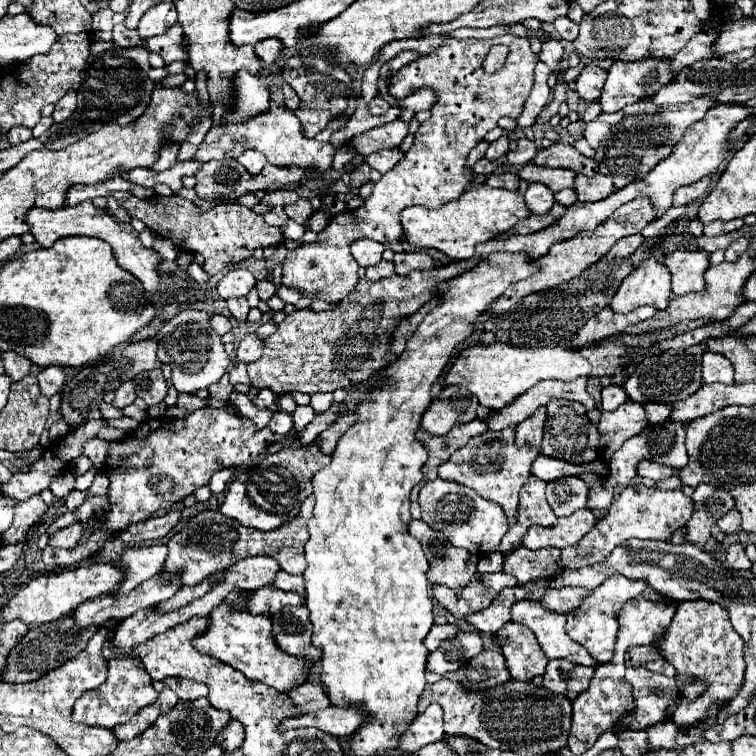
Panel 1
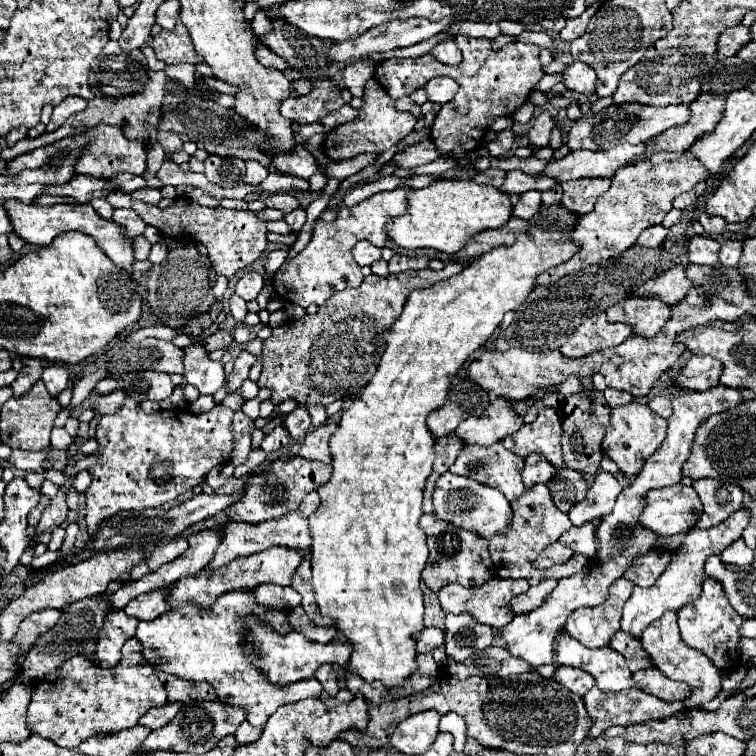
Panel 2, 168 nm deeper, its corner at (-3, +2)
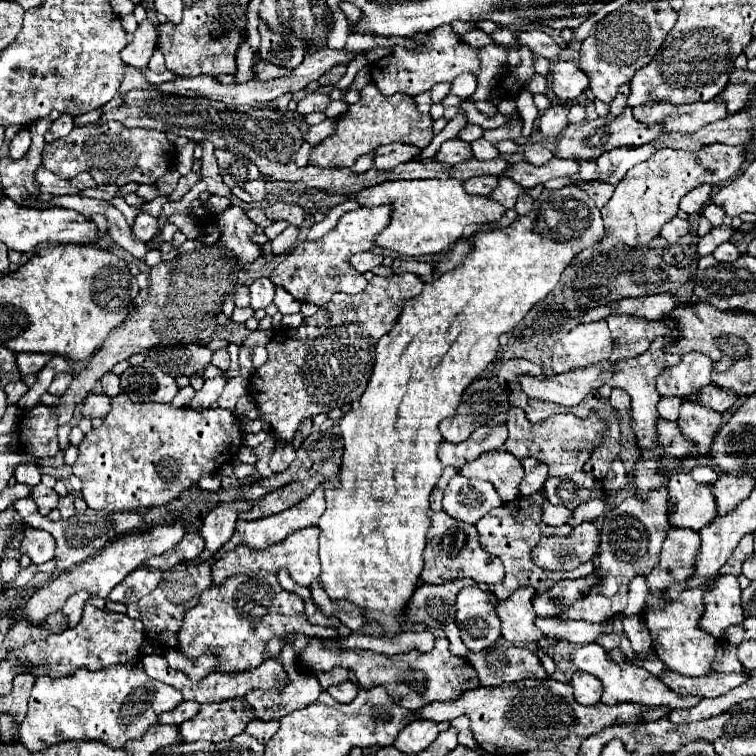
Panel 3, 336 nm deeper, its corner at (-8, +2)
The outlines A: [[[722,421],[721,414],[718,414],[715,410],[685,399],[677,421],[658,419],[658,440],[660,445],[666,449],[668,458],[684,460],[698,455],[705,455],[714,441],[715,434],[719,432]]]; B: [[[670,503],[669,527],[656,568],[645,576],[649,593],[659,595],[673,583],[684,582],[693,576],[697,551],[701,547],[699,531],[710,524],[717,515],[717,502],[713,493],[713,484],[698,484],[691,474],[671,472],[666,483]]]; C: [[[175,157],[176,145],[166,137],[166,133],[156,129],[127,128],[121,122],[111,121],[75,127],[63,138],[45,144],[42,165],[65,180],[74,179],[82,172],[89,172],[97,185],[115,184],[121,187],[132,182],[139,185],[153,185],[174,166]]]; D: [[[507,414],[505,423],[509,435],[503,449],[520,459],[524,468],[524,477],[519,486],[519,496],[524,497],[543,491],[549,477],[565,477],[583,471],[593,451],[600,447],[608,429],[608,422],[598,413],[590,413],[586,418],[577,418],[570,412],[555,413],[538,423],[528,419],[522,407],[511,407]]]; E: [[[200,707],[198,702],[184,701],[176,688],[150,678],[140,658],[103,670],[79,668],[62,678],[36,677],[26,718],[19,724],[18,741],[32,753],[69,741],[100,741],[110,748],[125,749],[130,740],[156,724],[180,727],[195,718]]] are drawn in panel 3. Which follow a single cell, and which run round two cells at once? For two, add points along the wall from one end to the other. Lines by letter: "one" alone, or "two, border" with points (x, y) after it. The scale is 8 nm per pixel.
A: two, border (677, 421), (679, 430), (695, 443), (700, 454)
B: two, border (670, 525), (694, 529), (698, 532)
C: one
D: two, border (520, 459), (527, 456), (537, 459), (547, 468), (549, 476)
E: two, border (185, 701), (164, 711), (157, 719), (159, 723)

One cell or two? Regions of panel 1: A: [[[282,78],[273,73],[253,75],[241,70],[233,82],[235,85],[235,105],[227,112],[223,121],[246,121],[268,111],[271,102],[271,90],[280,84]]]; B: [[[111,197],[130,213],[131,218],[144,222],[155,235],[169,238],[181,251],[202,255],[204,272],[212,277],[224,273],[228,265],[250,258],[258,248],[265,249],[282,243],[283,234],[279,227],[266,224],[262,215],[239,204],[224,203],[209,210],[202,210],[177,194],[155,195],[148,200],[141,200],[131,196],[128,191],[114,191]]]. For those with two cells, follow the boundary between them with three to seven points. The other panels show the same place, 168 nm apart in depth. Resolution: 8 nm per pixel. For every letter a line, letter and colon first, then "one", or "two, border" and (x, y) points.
A: one
B: one

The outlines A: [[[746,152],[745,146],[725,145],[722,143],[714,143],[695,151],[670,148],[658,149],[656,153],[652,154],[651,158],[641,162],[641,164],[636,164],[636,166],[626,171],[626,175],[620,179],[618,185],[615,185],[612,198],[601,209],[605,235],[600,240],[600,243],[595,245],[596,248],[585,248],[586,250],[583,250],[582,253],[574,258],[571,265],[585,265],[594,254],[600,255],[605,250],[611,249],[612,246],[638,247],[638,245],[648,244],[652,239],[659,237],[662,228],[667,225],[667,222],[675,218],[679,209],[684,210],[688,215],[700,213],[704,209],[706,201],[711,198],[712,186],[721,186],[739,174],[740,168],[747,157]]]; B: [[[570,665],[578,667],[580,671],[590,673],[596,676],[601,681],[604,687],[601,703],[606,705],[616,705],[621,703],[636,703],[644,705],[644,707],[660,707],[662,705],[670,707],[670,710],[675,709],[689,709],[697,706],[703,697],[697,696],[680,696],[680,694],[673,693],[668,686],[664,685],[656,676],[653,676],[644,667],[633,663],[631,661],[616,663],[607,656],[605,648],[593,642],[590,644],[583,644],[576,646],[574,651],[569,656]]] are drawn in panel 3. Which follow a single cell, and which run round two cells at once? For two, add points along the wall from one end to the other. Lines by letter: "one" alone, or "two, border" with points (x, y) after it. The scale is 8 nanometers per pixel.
A: two, border (711, 186), (704, 182), (691, 189), (679, 202), (679, 208)
B: one

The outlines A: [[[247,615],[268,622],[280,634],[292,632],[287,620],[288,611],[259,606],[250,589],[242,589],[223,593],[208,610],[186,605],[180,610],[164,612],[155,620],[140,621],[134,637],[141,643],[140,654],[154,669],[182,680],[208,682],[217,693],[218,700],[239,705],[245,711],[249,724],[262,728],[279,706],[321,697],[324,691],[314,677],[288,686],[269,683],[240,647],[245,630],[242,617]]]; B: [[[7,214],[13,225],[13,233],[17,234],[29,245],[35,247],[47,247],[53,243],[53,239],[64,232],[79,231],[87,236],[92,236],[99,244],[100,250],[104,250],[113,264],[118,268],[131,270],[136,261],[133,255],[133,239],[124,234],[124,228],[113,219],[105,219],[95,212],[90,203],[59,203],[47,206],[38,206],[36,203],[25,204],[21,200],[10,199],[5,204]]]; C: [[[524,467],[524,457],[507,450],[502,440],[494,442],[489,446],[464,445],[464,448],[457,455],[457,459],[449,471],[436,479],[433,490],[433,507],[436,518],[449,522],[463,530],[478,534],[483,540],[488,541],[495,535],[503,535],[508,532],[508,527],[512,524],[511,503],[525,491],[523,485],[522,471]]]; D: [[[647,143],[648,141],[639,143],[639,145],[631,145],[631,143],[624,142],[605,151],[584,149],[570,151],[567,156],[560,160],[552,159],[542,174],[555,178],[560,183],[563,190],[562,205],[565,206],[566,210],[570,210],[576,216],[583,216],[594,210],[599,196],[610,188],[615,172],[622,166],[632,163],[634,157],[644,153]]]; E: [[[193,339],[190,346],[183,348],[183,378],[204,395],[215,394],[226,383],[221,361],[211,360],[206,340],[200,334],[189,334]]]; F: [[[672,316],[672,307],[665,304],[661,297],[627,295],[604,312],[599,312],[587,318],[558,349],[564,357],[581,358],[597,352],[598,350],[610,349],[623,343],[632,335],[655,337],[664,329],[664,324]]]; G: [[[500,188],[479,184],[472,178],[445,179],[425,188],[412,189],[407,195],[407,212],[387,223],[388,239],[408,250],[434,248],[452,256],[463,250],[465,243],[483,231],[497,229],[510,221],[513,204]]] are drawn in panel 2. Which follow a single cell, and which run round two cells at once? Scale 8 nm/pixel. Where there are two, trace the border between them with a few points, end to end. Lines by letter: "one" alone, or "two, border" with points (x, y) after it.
A: one
B: one
C: two, border (449, 471), (458, 475), (472, 477), (479, 482), (496, 488), (509, 503)
D: two, border (611, 179), (605, 176), (579, 177), (576, 180), (565, 180), (560, 183)
E: one
F: two, border (605, 311), (604, 313), (609, 321), (623, 321), (631, 328), (634, 334)
G: one

